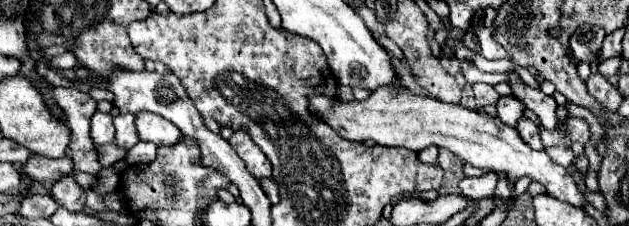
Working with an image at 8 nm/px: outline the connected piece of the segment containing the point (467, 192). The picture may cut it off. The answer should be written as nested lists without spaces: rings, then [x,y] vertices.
[[[486,173],[482,177],[466,177],[458,183],[460,195],[464,195],[468,199],[492,197],[496,193],[496,181],[498,181],[498,177],[494,173]]]

